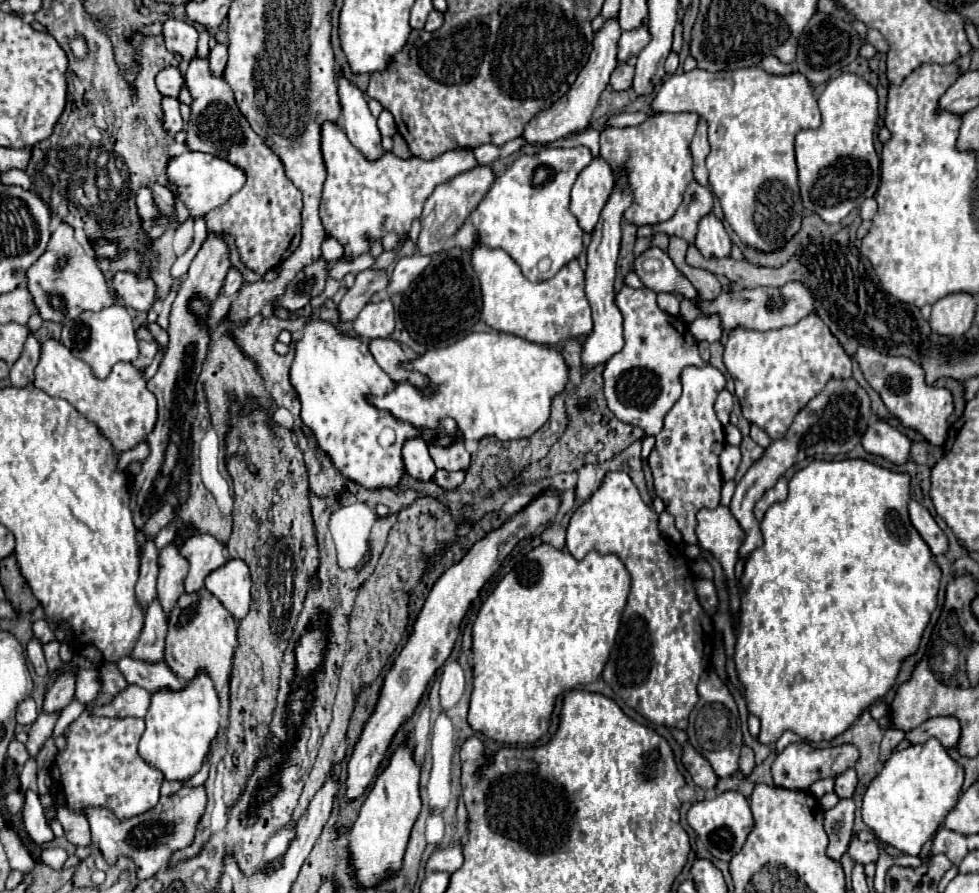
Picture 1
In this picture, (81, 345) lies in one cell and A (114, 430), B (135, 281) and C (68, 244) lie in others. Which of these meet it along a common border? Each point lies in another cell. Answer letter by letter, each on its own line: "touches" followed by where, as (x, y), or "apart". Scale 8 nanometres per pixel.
A: touches (89, 365)
B: touches (125, 306)
C: touches (90, 310)

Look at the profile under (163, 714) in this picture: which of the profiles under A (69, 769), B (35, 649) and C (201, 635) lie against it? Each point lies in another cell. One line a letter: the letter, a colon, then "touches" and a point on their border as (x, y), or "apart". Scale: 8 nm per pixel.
A: touches (142, 757)
B: apart
C: touches (208, 677)

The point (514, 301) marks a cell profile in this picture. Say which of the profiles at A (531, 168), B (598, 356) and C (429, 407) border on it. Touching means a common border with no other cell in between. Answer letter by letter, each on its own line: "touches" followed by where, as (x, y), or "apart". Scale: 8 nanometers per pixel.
A: touches (520, 266)
B: touches (588, 304)
C: touches (524, 337)

